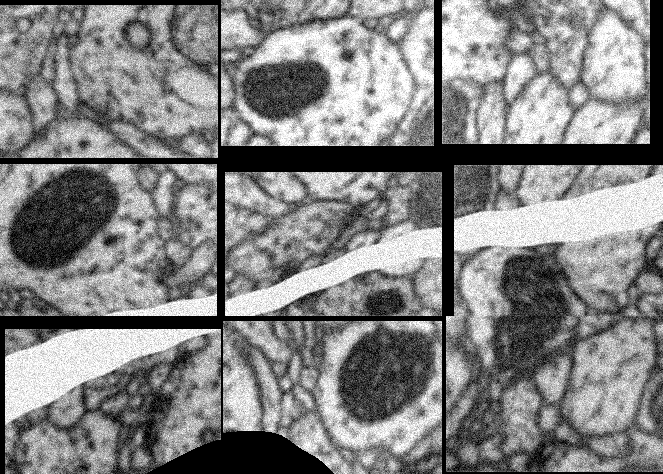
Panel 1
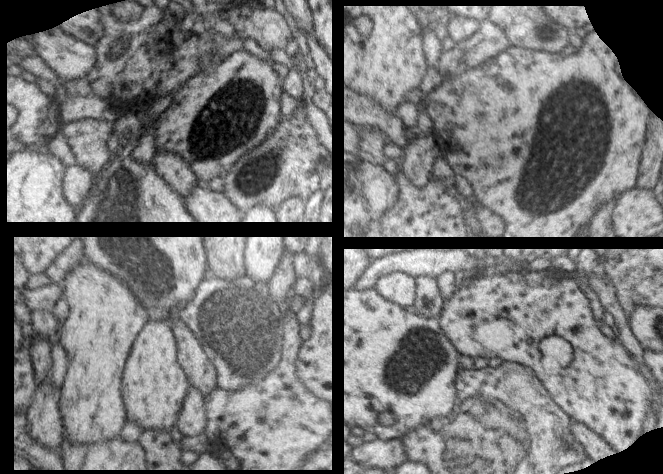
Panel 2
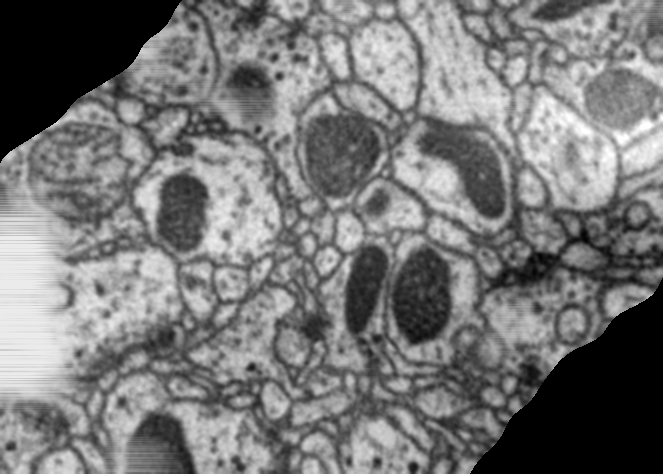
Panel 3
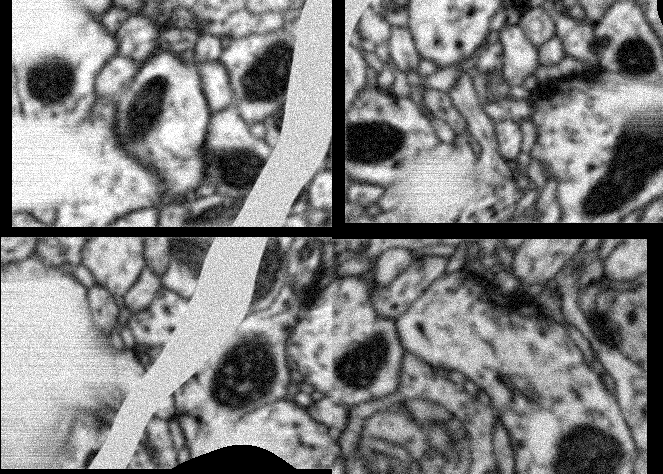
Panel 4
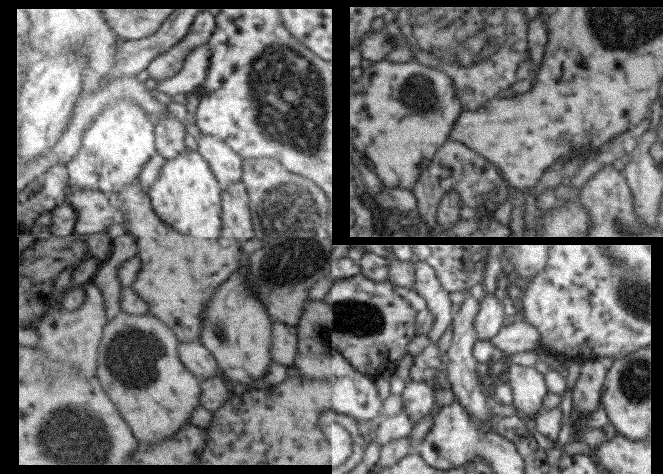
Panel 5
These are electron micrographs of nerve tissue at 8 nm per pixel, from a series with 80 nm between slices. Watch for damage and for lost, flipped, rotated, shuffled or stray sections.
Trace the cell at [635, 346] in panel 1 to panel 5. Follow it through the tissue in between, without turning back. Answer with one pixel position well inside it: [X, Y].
[138, 364]

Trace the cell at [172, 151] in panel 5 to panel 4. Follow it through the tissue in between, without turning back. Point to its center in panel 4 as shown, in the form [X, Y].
[104, 308]

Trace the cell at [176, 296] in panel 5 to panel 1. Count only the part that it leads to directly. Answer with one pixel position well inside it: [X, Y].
[615, 171]

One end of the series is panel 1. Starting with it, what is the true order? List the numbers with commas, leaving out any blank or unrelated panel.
1, 2, 3, 4, 5

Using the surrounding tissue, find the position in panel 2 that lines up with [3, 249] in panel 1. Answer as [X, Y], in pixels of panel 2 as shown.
[607, 91]

